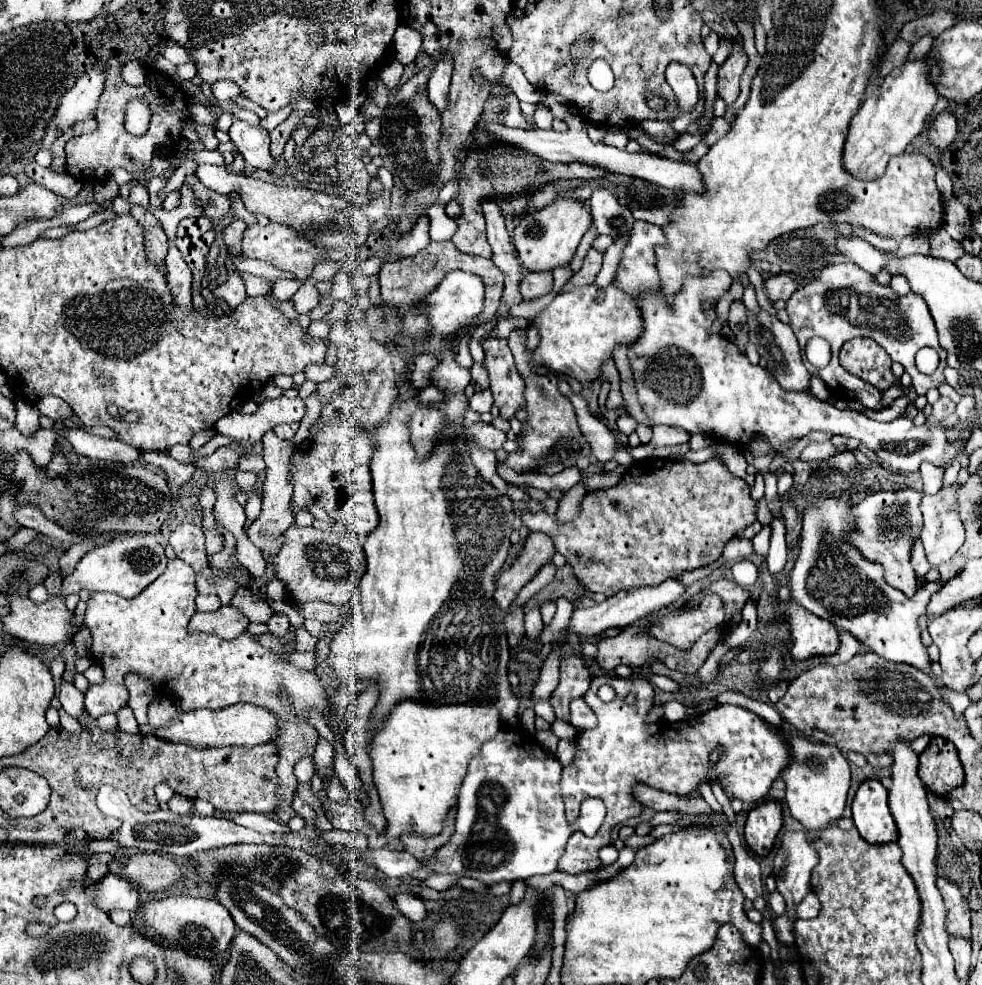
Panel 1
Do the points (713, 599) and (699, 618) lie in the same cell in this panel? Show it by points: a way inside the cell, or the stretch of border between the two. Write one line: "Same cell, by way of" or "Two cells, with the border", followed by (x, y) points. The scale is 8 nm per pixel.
Same cell, by way of (705, 620)

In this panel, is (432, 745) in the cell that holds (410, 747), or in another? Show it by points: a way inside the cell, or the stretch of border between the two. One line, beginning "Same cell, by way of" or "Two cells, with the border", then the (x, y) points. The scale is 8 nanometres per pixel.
Same cell, by way of (421, 743)

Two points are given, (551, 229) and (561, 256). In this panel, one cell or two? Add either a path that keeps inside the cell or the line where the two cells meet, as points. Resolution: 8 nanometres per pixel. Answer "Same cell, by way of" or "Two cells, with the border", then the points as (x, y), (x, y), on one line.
Same cell, by way of (555, 251)

